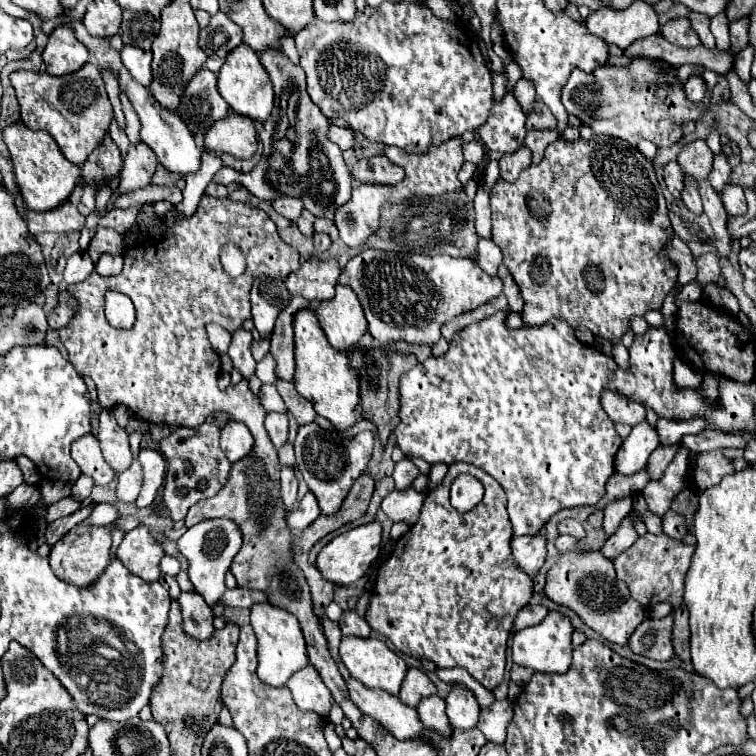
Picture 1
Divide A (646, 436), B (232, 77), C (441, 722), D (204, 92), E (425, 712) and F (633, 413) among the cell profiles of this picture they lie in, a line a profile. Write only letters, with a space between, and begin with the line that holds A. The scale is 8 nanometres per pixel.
A
B
C E
D
F

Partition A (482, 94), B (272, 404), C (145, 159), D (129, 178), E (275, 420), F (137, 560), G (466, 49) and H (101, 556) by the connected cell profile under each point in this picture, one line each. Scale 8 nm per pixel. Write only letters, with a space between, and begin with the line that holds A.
A G
B
C D
E
F
H

